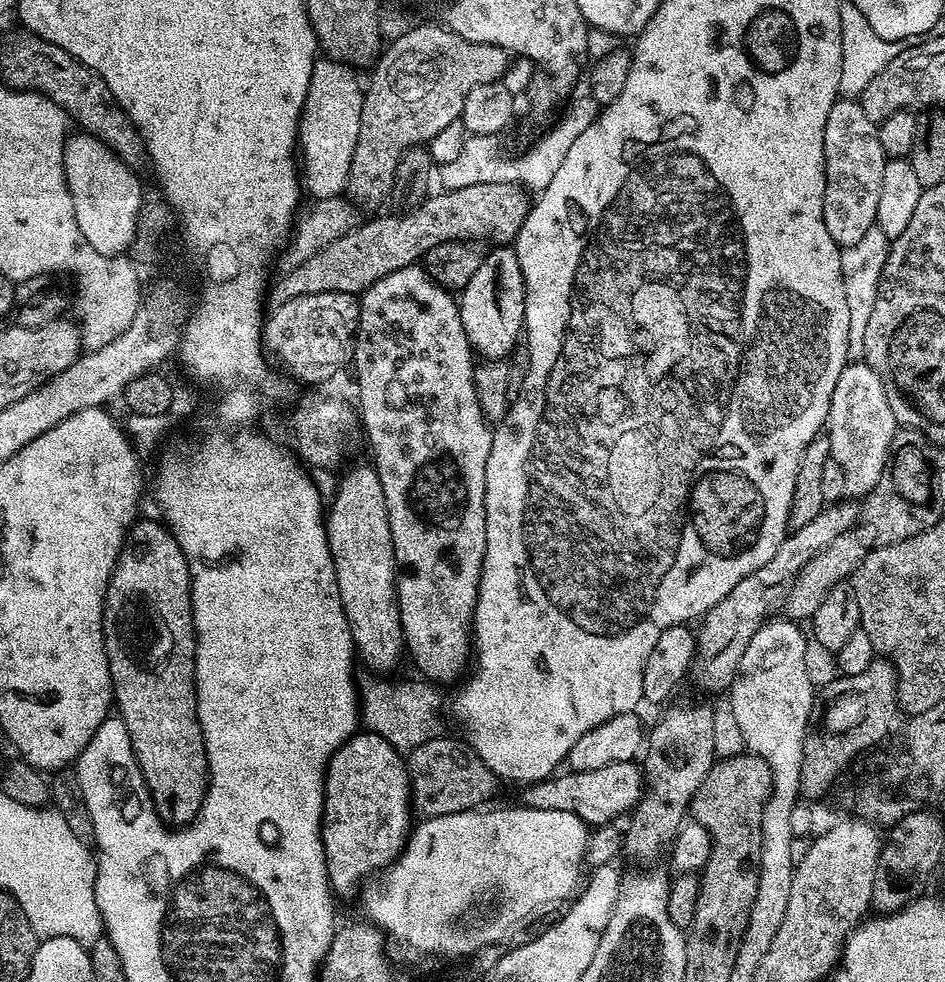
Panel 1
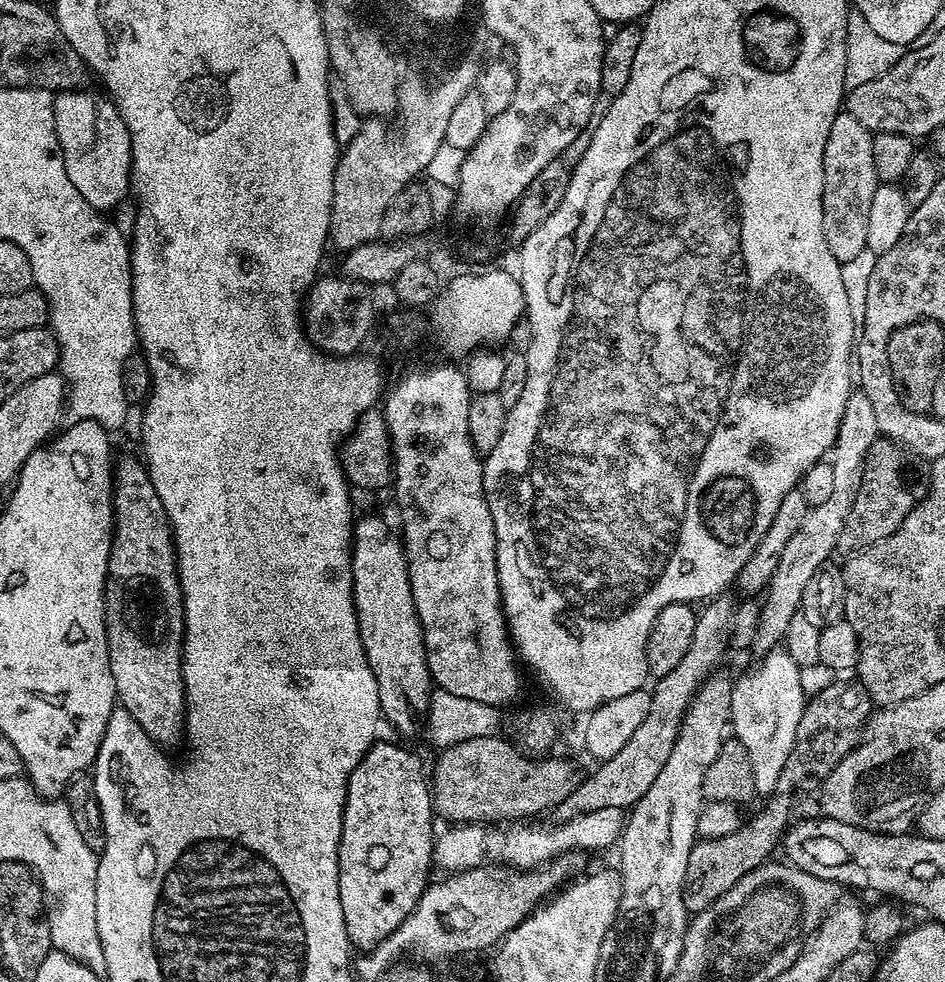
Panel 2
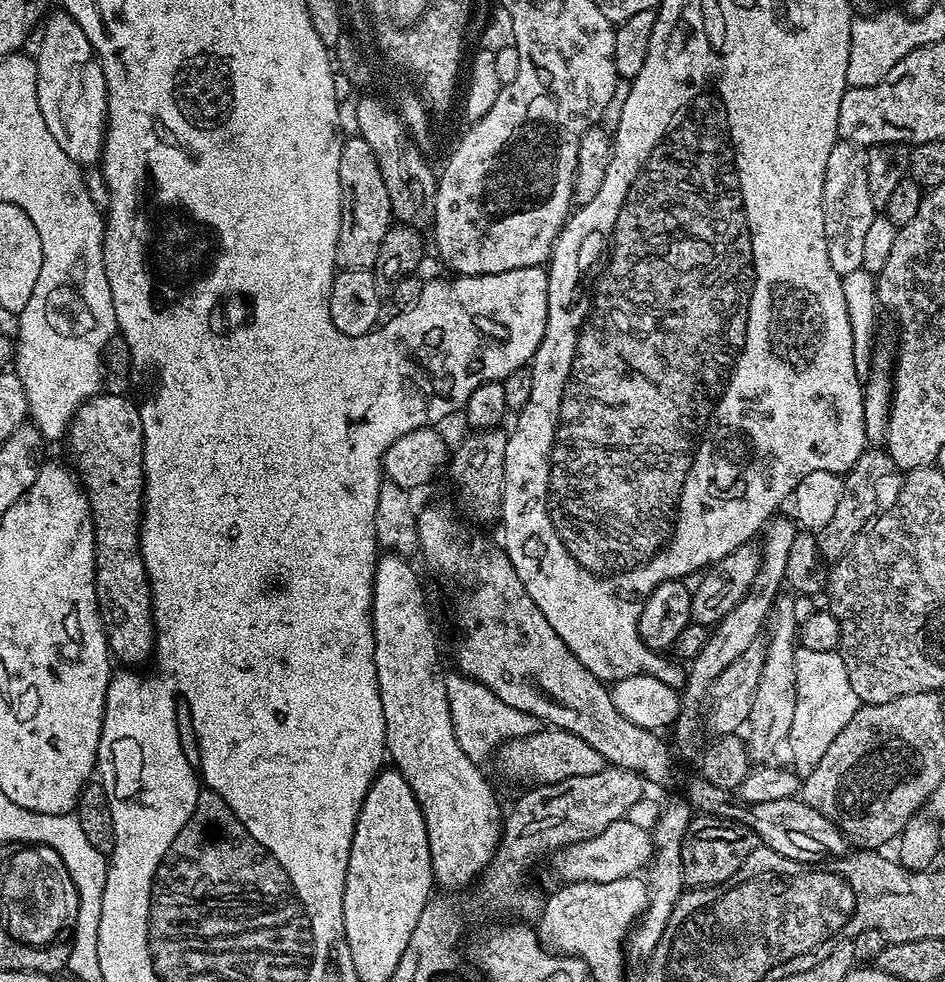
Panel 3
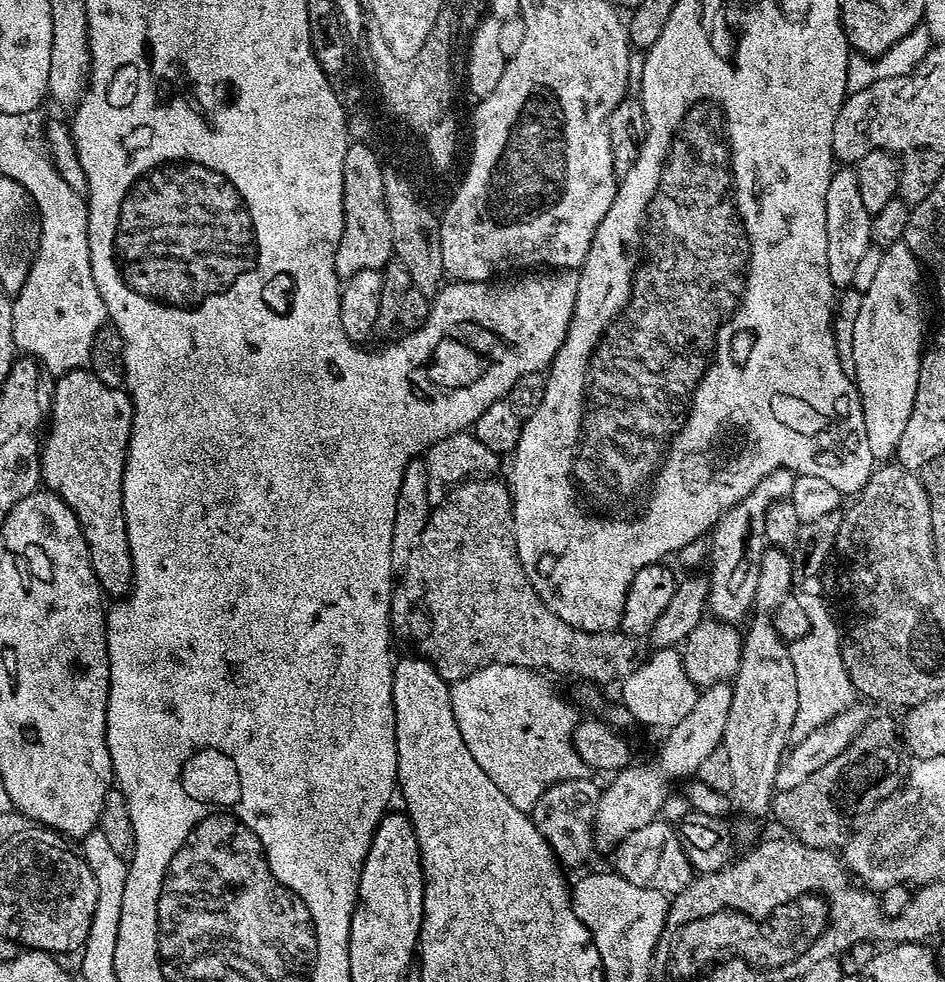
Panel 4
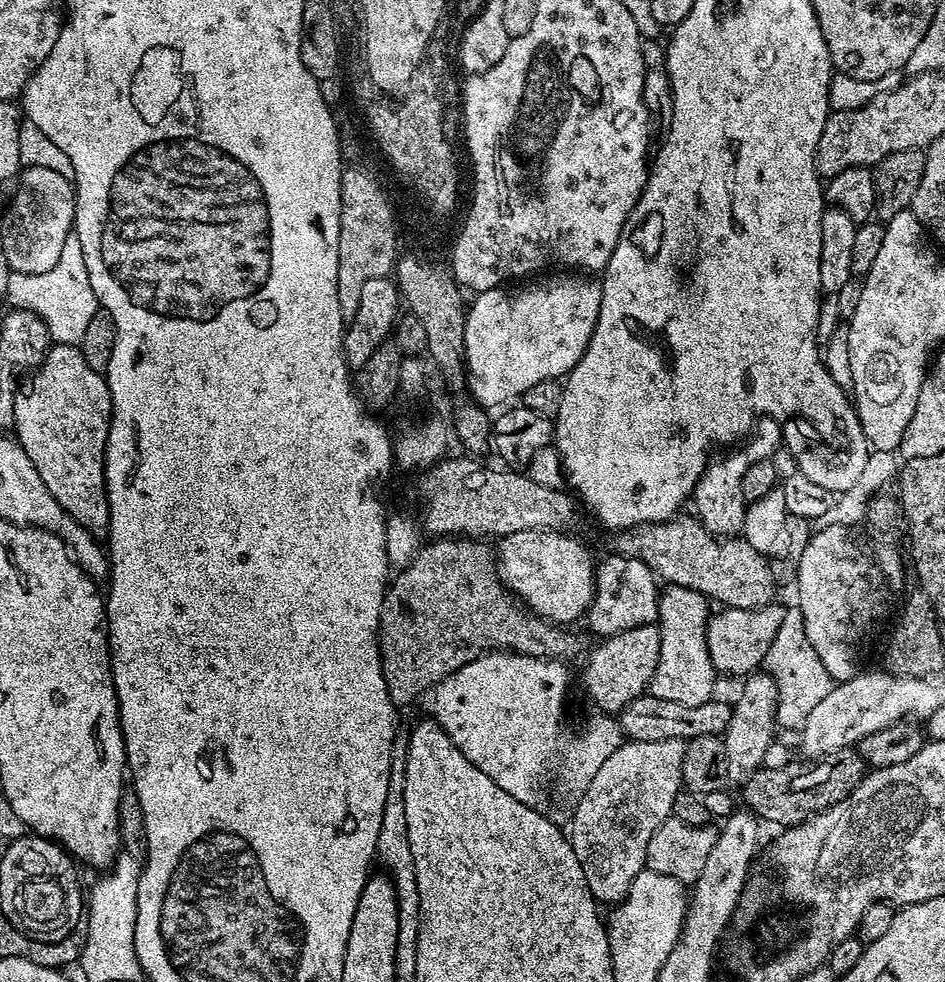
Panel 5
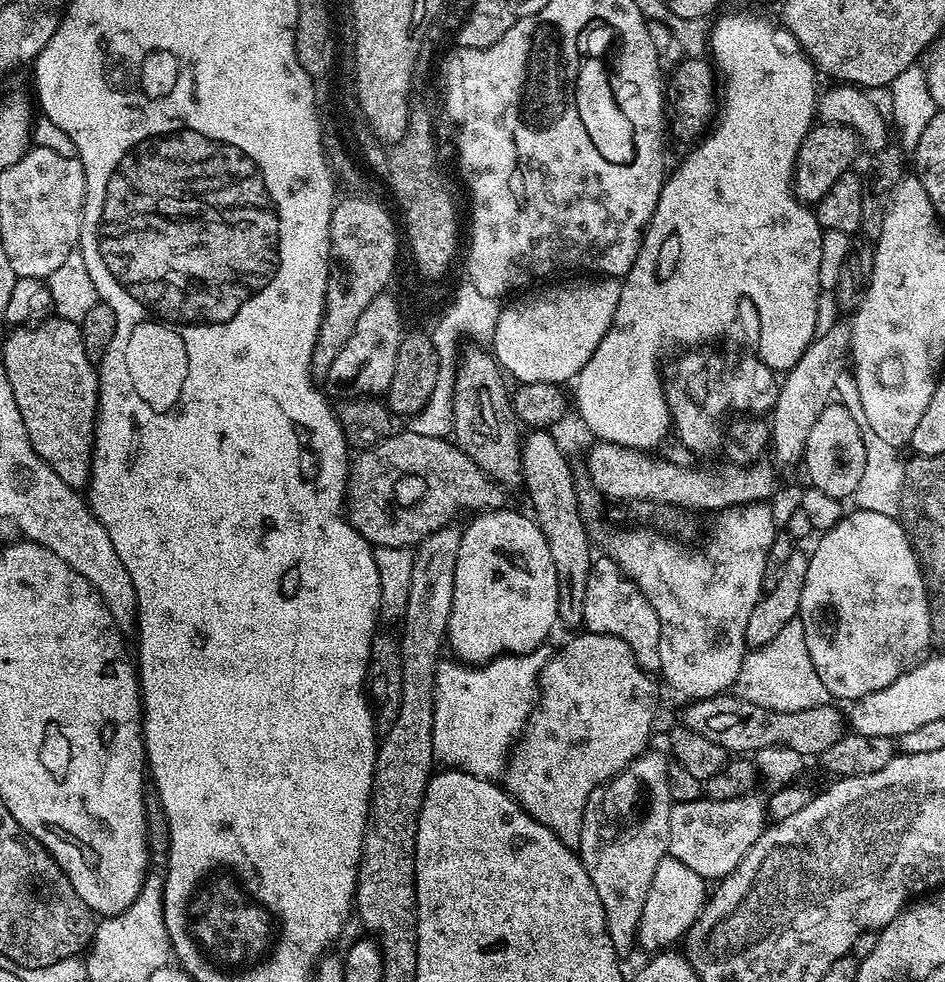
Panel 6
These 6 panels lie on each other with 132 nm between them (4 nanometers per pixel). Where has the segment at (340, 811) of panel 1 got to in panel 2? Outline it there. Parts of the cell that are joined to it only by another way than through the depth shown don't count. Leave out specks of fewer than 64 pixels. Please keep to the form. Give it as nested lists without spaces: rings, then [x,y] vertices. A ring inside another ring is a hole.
[[[373,744],[354,766],[348,779],[342,834],[338,850],[338,886],[342,898],[342,918],[346,922],[349,945],[357,950],[372,949],[402,925],[418,906],[424,889],[430,883],[428,871],[433,871],[432,789],[426,775],[426,764],[400,744]]]

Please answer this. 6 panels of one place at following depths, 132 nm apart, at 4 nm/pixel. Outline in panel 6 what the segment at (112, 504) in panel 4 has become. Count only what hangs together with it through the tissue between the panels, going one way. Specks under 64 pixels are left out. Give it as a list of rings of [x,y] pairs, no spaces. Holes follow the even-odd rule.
[[[49,318],[41,324],[16,326],[4,340],[2,362],[34,450],[66,482],[83,489],[92,475],[92,443],[96,437],[96,407],[100,397],[97,365],[86,358],[79,323]]]

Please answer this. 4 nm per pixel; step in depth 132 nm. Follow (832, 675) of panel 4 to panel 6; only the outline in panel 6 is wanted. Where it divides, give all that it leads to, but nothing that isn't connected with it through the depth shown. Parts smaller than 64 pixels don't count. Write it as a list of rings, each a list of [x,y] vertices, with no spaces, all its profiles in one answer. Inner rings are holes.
[[[800,619],[786,622],[786,626],[782,626],[774,638],[770,638],[770,642],[753,647],[745,655],[734,692],[741,700],[749,700],[770,710],[787,712],[810,710],[814,706],[829,703],[826,686],[822,686],[822,678],[818,678],[814,662],[810,662],[810,654],[806,650],[806,634]]]

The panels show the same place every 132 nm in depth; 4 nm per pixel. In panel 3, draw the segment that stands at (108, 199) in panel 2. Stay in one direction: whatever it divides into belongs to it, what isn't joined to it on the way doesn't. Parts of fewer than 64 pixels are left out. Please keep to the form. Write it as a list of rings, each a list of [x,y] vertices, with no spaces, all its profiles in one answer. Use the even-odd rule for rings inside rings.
[[[57,10],[43,21],[44,33],[40,36],[40,53],[35,53],[36,61],[36,93],[38,94],[38,110],[42,110],[42,119],[46,121],[46,130],[54,134],[58,146],[66,150],[66,154],[74,163],[81,166],[101,163],[104,154],[104,129],[108,127],[108,87],[100,58],[96,55],[90,38],[86,38],[86,30],[78,26],[78,22],[70,13]]]

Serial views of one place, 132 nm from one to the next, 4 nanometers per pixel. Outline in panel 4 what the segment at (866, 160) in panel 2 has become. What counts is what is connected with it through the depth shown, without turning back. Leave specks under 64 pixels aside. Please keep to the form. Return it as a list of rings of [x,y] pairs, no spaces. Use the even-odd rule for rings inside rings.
[[[837,167],[830,178],[830,187],[826,189],[826,270],[830,270],[833,289],[849,287],[857,263],[865,256],[868,248],[873,247],[871,225],[872,213],[862,203],[855,167]]]

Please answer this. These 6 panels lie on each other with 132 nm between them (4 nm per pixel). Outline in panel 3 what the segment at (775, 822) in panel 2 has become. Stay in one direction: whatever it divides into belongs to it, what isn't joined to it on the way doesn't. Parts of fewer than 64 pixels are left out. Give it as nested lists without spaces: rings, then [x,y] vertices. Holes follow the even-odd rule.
[[[697,815],[690,822],[690,826],[684,835],[682,842],[682,870],[684,871],[684,883],[689,889],[713,888],[715,884],[726,882],[754,854],[754,850],[761,847],[759,838],[745,824],[733,822],[731,820],[721,820],[719,816]]]

